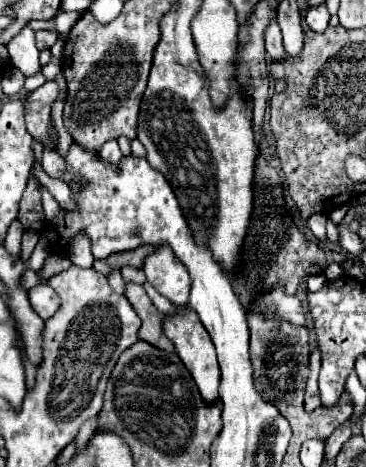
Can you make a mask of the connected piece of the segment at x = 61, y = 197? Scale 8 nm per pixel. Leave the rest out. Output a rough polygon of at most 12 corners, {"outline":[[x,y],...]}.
{"outline":[[35,161],[35,175],[61,207],[77,210],[69,186]]}

